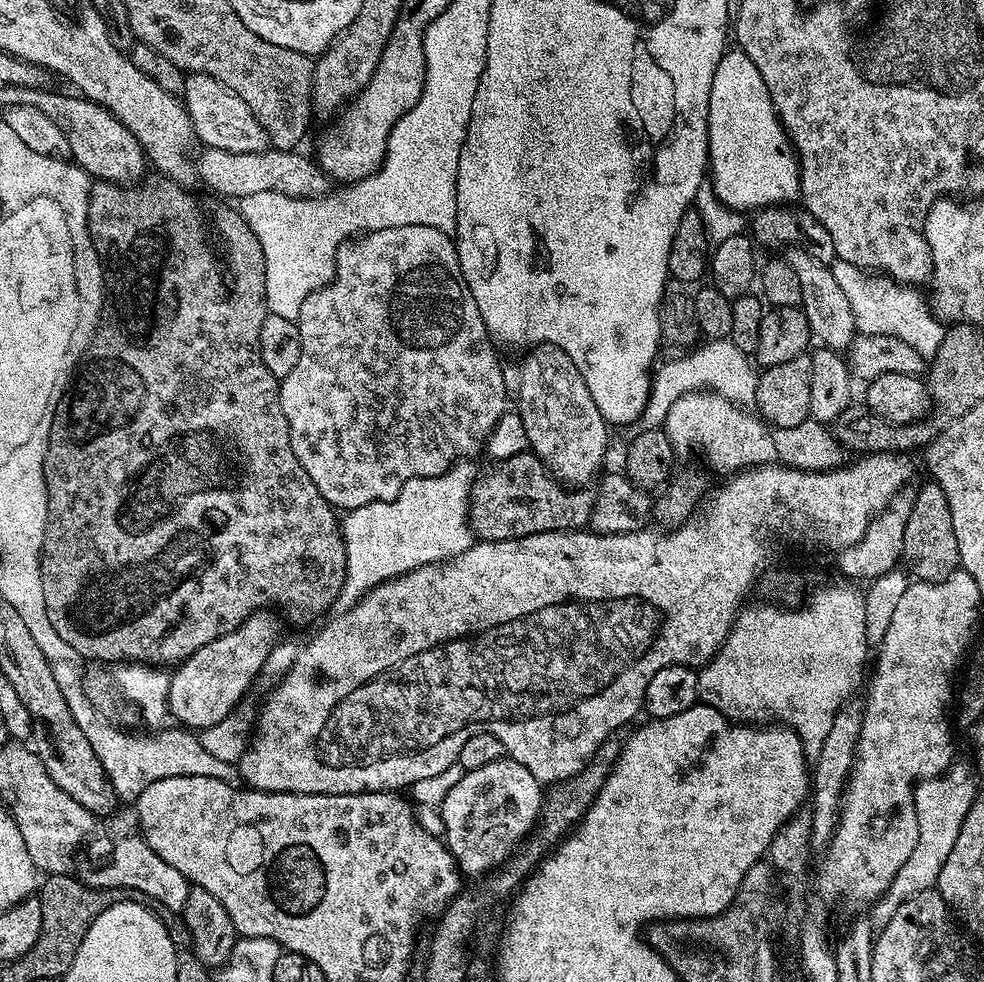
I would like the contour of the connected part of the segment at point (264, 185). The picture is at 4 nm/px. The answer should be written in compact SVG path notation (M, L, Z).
M205 147L198 156L198 176L208 188L213 188L220 196L229 196L229 201L239 202L242 197L250 194L262 194L263 192L277 192L293 196L299 200L315 200L329 195L328 184L330 178L321 171L319 165L311 159L307 160L303 156L303 151L293 150L290 152L277 152L275 150L265 150L254 154L230 154L226 150Z

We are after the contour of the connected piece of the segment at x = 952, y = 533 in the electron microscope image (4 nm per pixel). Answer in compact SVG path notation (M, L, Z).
M935 482L921 490L912 500L912 513L908 516L904 531L903 563L908 563L910 571L920 582L939 582L947 579L960 568L958 554L958 538L952 521L950 502L942 490L942 486Z

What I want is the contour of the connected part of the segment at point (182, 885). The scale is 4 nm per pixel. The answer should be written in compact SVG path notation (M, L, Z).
M143 835L120 836L113 844L100 844L88 852L80 864L79 879L89 888L107 889L124 887L142 891L149 901L157 900L159 907L169 908L174 913L183 913L190 882L170 862L158 858L144 841Z

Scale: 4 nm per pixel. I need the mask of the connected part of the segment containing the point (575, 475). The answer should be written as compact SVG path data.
M553 344L537 345L529 349L520 364L507 365L504 368L504 387L516 396L515 411L520 417L522 426L526 430L528 448L532 455L543 462L545 469L556 480L568 486L584 486L584 483L595 474L608 452L608 431L610 425L602 418L602 414L590 397L590 390L578 373L578 368L568 354Z

